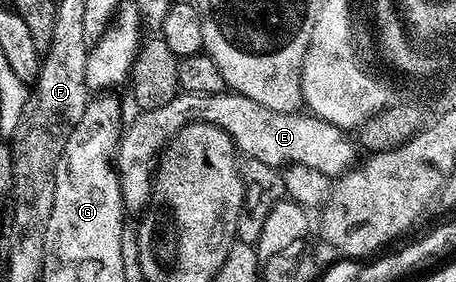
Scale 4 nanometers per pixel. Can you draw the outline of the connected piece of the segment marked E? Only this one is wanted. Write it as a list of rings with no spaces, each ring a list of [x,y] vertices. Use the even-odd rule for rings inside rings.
[[[181,91],[174,99],[170,99],[170,103],[143,110],[140,117],[123,130],[114,165],[118,170],[125,210],[147,209],[148,200],[152,197],[154,162],[169,139],[184,125],[195,121],[209,121],[222,127],[222,131],[231,135],[237,150],[244,157],[253,157],[267,165],[305,165],[314,167],[314,171],[322,171],[329,179],[339,179],[358,161],[357,142],[353,138],[352,142],[345,130],[334,127],[307,111],[270,111],[270,107],[262,107],[262,103],[254,103],[254,99],[246,99],[246,95],[231,91],[214,95]]]

